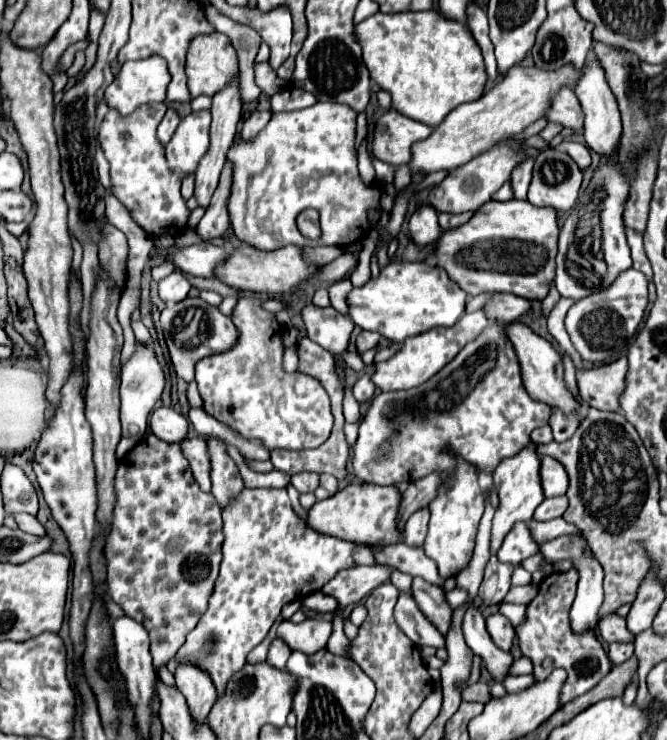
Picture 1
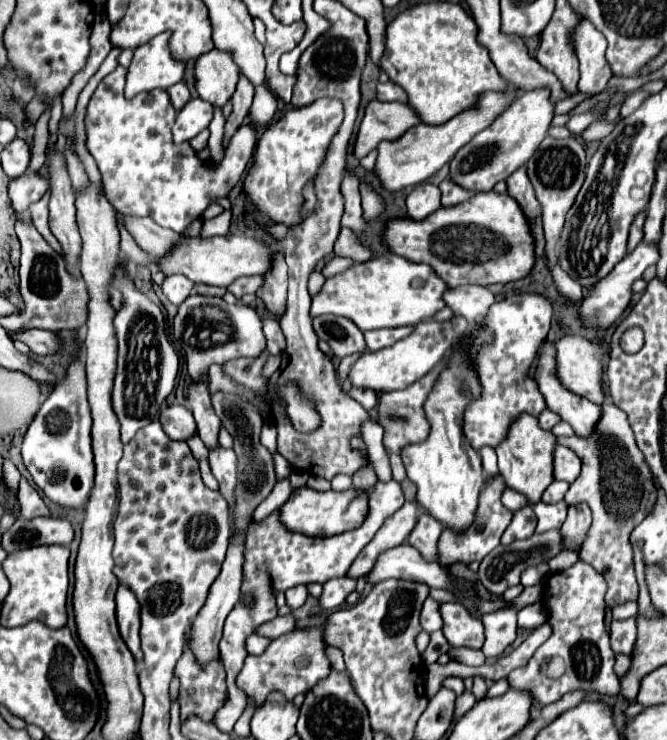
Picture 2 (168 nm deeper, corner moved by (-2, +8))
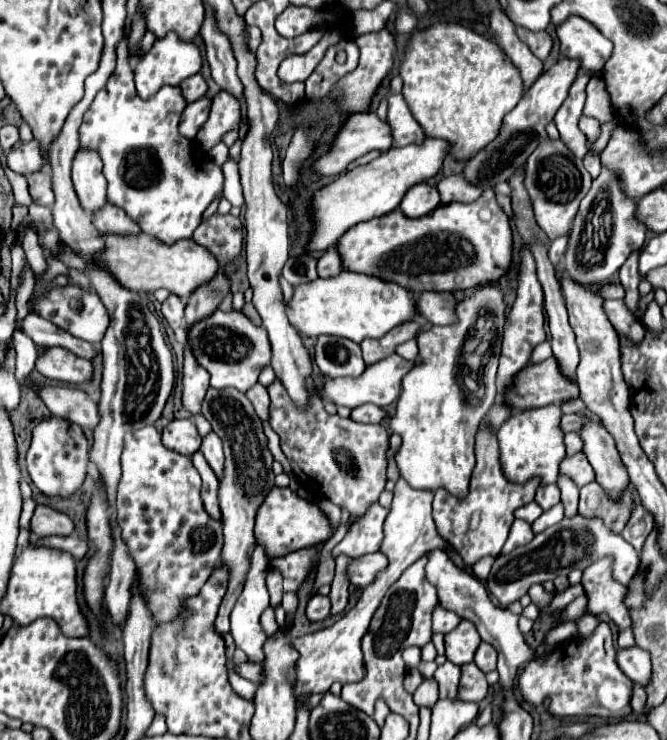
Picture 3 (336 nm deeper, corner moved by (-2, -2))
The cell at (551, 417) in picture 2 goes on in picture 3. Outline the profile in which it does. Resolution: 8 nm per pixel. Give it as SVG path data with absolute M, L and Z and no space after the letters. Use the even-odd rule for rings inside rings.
M563 415L563 419L561 419L561 429L565 431L565 433L569 433L569 431L581 431L583 427L585 427L585 417L583 415Z

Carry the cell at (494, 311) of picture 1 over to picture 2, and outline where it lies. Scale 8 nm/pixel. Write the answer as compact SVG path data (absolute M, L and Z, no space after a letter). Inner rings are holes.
M461 285L445 293L447 307L451 307L455 315L463 315L469 323L481 321L495 301L495 291L479 285Z

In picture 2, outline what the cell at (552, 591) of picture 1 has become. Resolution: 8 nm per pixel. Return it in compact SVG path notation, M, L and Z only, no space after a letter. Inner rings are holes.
M581 559L565 571L549 573L549 577L545 577L543 605L553 633L535 651L525 667L511 671L507 679L513 689L531 691L543 705L549 705L561 699L561 695L577 689L607 695L619 693L619 677L613 671L615 653L609 645L609 633L605 629L605 589L607 585L601 573Z

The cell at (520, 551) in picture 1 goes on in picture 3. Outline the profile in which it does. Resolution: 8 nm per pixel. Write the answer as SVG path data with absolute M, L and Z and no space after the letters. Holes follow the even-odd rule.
M515 519L513 525L511 525L511 531L509 531L509 537L503 545L503 551L501 553L509 553L513 551L515 547L521 547L521 545L527 545L529 541L533 539L533 531L531 531L531 525L521 521L521 519Z

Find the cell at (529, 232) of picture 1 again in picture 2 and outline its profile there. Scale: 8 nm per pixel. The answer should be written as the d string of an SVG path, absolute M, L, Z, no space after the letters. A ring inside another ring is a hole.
M475 193L469 203L457 205L453 209L437 209L437 213L431 213L425 221L413 221L413 219L395 219L389 223L385 241L389 249L401 257L407 257L415 263L427 263L431 265L437 275L449 285L505 285L511 281L519 281L527 277L535 263L535 235L531 231L531 219L521 211L521 205L507 193Z

